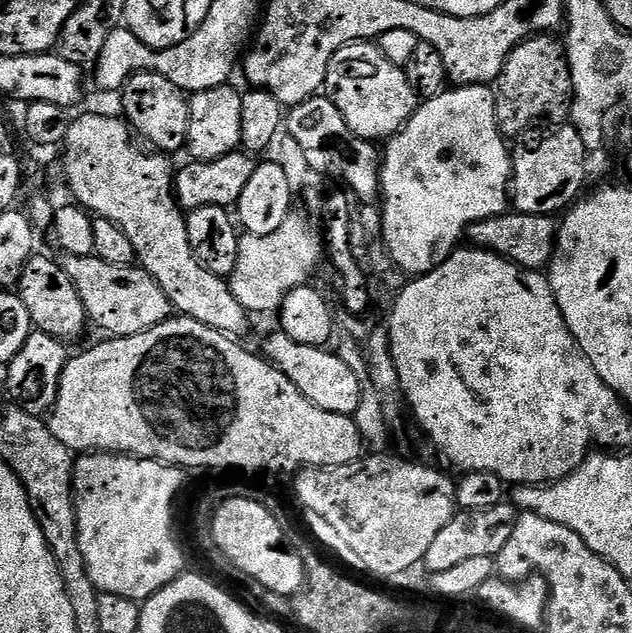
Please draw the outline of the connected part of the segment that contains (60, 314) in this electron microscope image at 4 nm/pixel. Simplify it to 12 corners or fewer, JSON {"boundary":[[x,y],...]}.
{"boundary":[[33,254],[18,295],[37,332],[71,342],[89,323],[63,263]]}

